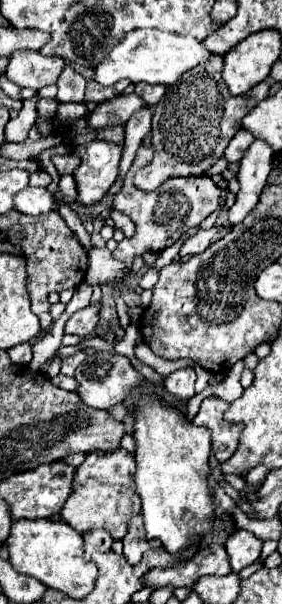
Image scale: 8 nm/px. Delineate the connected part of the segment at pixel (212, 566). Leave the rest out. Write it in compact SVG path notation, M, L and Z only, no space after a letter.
M208 544L200 548L192 558L182 560L170 568L152 568L144 574L144 586L146 588L194 588L198 578L212 574L212 576L224 576L230 572L228 556L224 546L220 544Z

